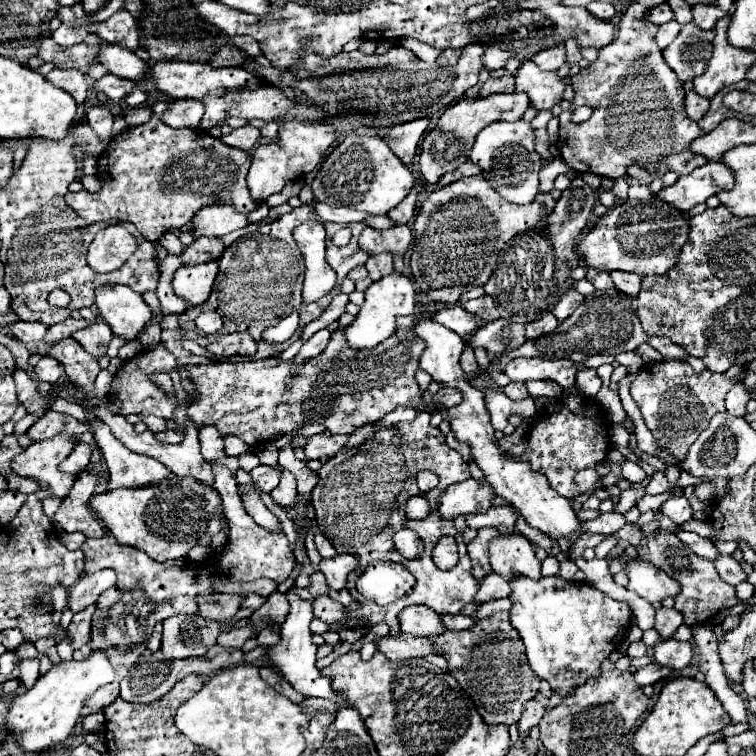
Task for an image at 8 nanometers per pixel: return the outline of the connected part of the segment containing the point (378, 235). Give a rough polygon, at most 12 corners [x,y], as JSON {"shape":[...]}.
{"shape":[[365,228],[359,246],[367,254],[405,256],[411,228]]}

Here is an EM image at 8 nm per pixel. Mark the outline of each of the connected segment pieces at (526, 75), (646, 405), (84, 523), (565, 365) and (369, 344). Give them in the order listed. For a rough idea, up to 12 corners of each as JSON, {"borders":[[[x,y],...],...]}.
{"borders":[[[527,60],[515,76],[535,110],[563,100],[565,84]],[[687,362],[643,366],[631,386],[659,448],[677,464],[745,372]],[[81,472],[55,512],[67,532],[101,538],[105,528],[93,518],[89,498],[97,476]],[[513,358],[503,372],[513,382],[575,384],[567,358]],[[391,272],[365,290],[345,328],[353,350],[371,350],[415,312],[415,288]]]}

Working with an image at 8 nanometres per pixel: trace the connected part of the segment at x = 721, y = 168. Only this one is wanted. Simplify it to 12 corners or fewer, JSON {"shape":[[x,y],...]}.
{"shape":[[707,162],[663,188],[657,198],[687,212],[717,192],[731,190],[735,174]]}

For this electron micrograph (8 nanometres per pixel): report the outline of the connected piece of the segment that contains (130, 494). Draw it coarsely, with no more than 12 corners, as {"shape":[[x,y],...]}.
{"shape":[[173,476],[91,508],[119,544],[183,558],[227,526],[215,488]]}

